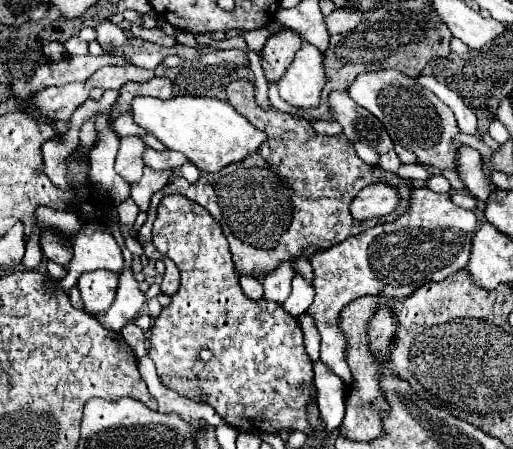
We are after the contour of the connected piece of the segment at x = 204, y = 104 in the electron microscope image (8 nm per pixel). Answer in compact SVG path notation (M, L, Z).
M137 96L133 100L131 114L135 122L155 134L169 150L183 152L203 172L219 172L227 164L239 162L249 154L255 154L267 140L267 134L257 130L243 114L239 114L229 102L199 96L177 96L171 100L159 100L149 96Z

